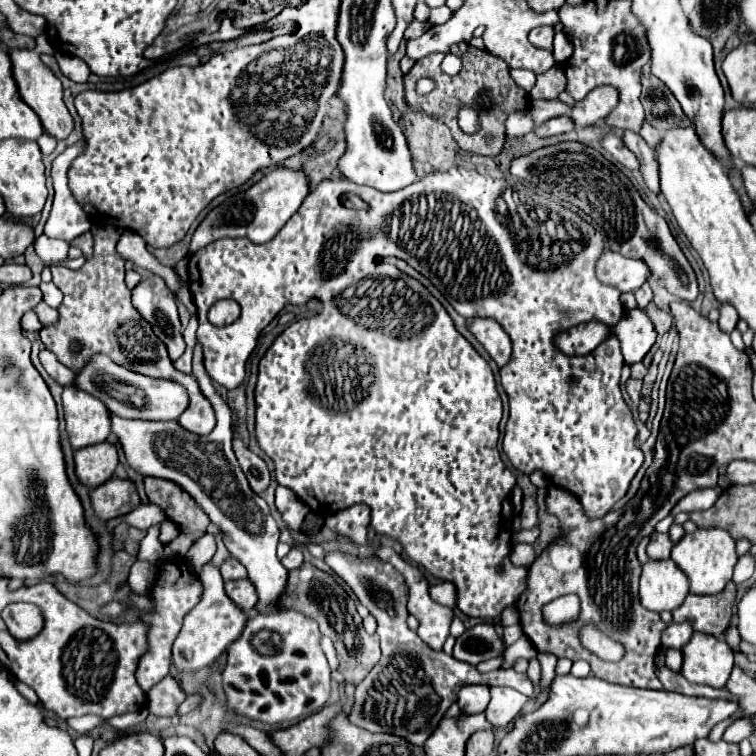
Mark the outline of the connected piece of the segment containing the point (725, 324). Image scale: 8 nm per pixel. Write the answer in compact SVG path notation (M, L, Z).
M721 305L721 309L719 309L719 321L717 321L719 327L721 327L725 333L731 333L731 331L735 329L737 321L739 321L737 311L733 311L733 307L729 307L729 305Z

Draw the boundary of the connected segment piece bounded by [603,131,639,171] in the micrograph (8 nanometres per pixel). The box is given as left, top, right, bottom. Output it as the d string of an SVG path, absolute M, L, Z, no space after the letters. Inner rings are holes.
M613 131L607 133L607 135L603 137L603 149L607 149L607 151L609 151L619 163L623 163L627 169L631 169L631 171L639 169L639 161L637 161L637 157L625 147L623 139L621 139L619 135L615 135Z

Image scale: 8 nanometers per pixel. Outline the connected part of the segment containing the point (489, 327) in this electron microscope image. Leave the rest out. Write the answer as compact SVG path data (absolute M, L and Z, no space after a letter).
M473 319L469 331L479 339L479 343L487 349L493 361L503 367L511 359L511 339L503 331L501 325L493 319Z

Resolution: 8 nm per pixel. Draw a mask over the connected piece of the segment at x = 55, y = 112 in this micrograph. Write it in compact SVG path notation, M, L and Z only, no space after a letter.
M42 33L38 36L38 44L31 51L27 49L15 49L9 51L11 61L13 61L13 75L15 81L19 85L19 93L23 97L23 101L37 113L37 117L41 119L41 125L45 129L47 135L55 137L57 141L65 139L71 131L73 131L73 119L63 103L63 87L61 81L53 75L53 71L41 61L41 54L54 54L55 49L51 45L48 35Z

